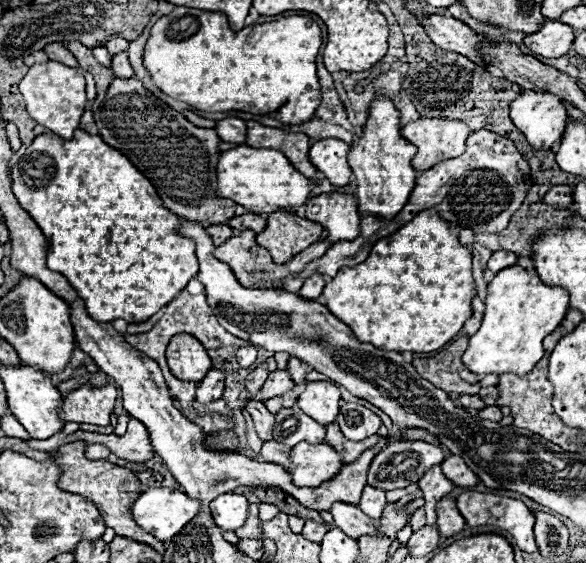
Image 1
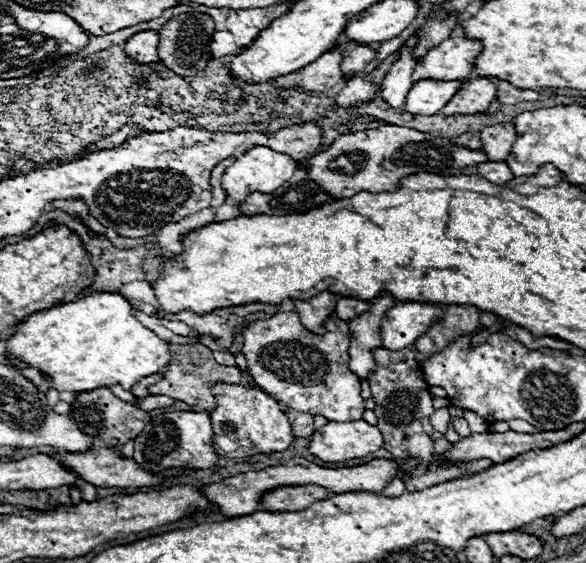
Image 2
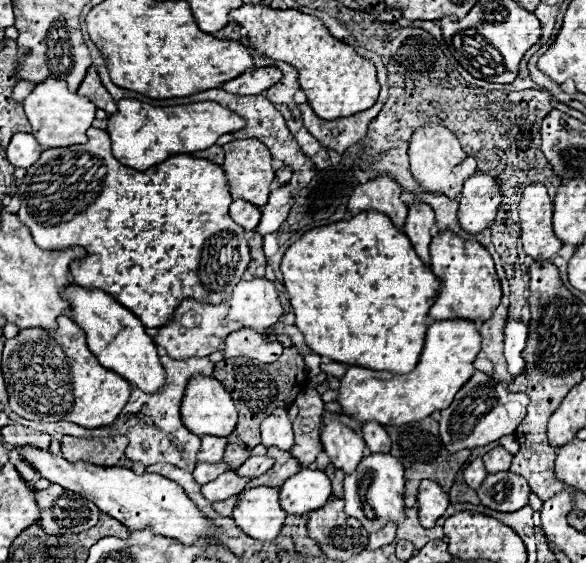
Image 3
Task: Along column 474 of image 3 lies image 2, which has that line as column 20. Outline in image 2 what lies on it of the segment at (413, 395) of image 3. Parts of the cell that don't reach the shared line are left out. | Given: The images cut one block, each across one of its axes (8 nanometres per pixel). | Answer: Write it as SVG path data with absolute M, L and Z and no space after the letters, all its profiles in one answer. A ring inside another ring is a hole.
M96 292L96 294L84 296L82 300L32 314L28 322L20 324L20 328L6 340L6 356L14 356L30 364L30 368L20 372L26 378L30 378L42 392L46 392L46 388L50 386L60 392L62 390L80 392L80 390L94 390L98 386L114 386L114 384L120 384L124 390L132 392L132 386L138 380L164 370L172 358L172 352L166 340L156 336L134 316L132 304L126 300L124 294ZM42 372L50 374L52 380L44 382L40 376Z

